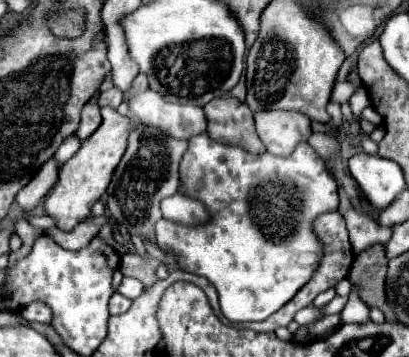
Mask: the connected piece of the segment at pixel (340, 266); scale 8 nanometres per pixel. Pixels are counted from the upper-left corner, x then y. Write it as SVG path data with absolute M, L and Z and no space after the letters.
M334 211L334 213L324 213L324 215L320 215L320 217L316 219L316 223L314 223L314 231L316 231L316 235L322 239L322 243L324 243L324 257L322 257L322 261L320 261L314 277L306 283L306 287L302 287L302 289L294 295L294 299L290 299L290 303L286 303L282 309L278 309L276 315L270 315L270 319L260 321L260 323L244 323L244 325L240 325L240 327L254 329L254 331L276 331L278 327L288 325L288 323L294 319L296 311L300 311L302 307L312 305L312 301L314 301L314 297L316 297L318 293L322 293L322 291L326 291L326 289L330 289L330 287L336 287L336 283L342 281L342 279L348 275L350 265L352 265L352 261L354 261L354 253L352 253L352 247L350 247L350 241L348 241L346 223L344 223L344 219L340 217L340 213Z

